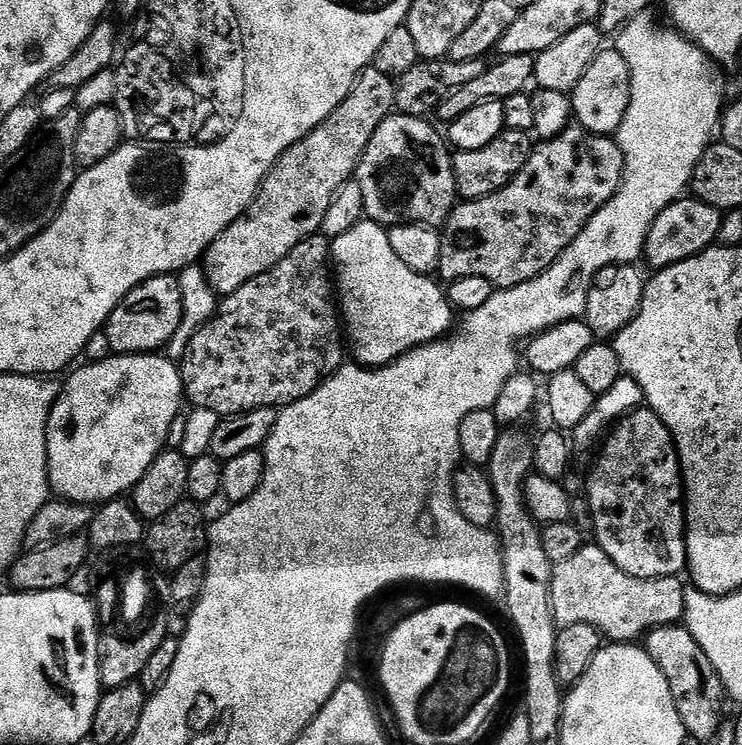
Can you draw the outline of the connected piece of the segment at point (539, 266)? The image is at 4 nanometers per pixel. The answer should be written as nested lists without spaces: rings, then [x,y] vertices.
[[[569,126],[552,140],[537,143],[528,155],[524,169],[506,187],[480,200],[464,200],[452,209],[440,232],[439,279],[451,282],[458,278],[481,276],[492,284],[493,289],[499,290],[538,278],[538,274],[545,272],[571,246],[574,238],[582,234],[592,215],[614,198],[623,181],[624,155],[613,137]]]

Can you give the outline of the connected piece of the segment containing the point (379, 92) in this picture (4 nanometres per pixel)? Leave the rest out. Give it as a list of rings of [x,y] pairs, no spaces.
[[[369,66],[361,72],[354,82],[350,94],[344,101],[309,134],[304,136],[290,150],[281,154],[280,161],[268,171],[267,178],[262,182],[260,192],[243,216],[235,220],[225,232],[211,244],[202,257],[202,267],[210,286],[216,291],[217,297],[223,298],[234,294],[246,282],[266,274],[282,258],[286,258],[306,238],[317,235],[322,226],[322,218],[326,218],[326,210],[330,210],[330,198],[347,180],[353,179],[356,167],[360,165],[366,146],[370,146],[370,138],[374,138],[374,130],[382,126],[387,116],[393,115],[396,105],[396,84],[393,77],[382,74],[375,66]]]

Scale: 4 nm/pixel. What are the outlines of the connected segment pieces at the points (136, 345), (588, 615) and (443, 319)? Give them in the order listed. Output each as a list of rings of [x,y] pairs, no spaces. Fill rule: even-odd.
[[[165,274],[139,284],[110,314],[106,331],[116,354],[156,354],[167,349],[182,322],[182,290],[175,275]]]
[[[585,546],[578,550],[578,554],[574,554],[574,558],[566,558],[566,562],[553,567],[552,580],[548,583],[552,617],[560,626],[586,622],[586,626],[594,626],[600,631],[601,637],[612,642],[636,642],[656,628],[667,624],[680,624],[683,621],[686,584],[682,581],[680,576],[634,578],[618,570],[618,566],[614,566],[614,562],[606,558],[606,550],[595,546]]]
[[[365,218],[346,230],[346,234],[335,237],[330,244],[330,264],[334,269],[334,288],[338,293],[338,311],[346,333],[346,344],[355,363],[365,368],[380,368],[392,364],[399,356],[405,356],[411,348],[430,344],[453,331],[454,309],[448,302],[445,289],[432,276],[410,270],[410,266],[394,254],[385,225],[373,224]]]

